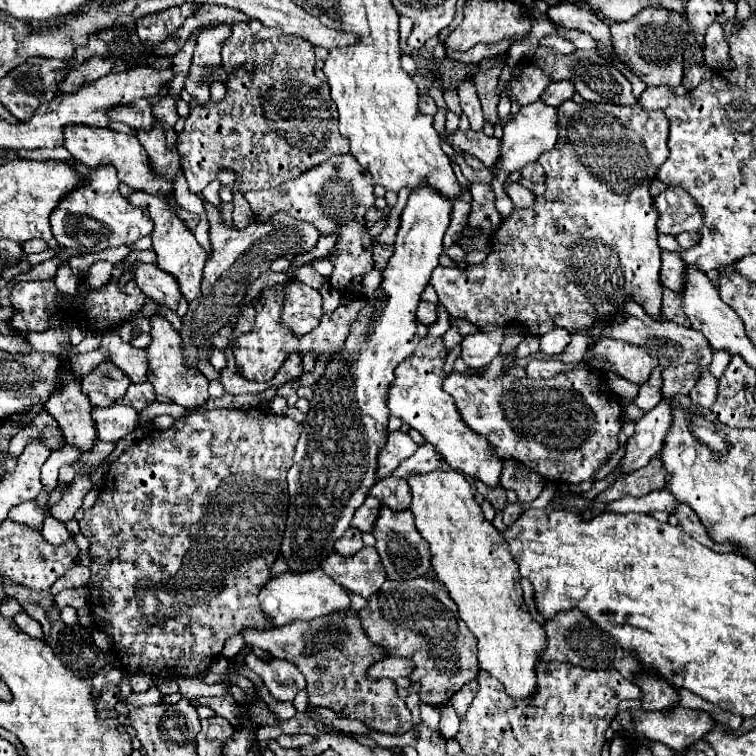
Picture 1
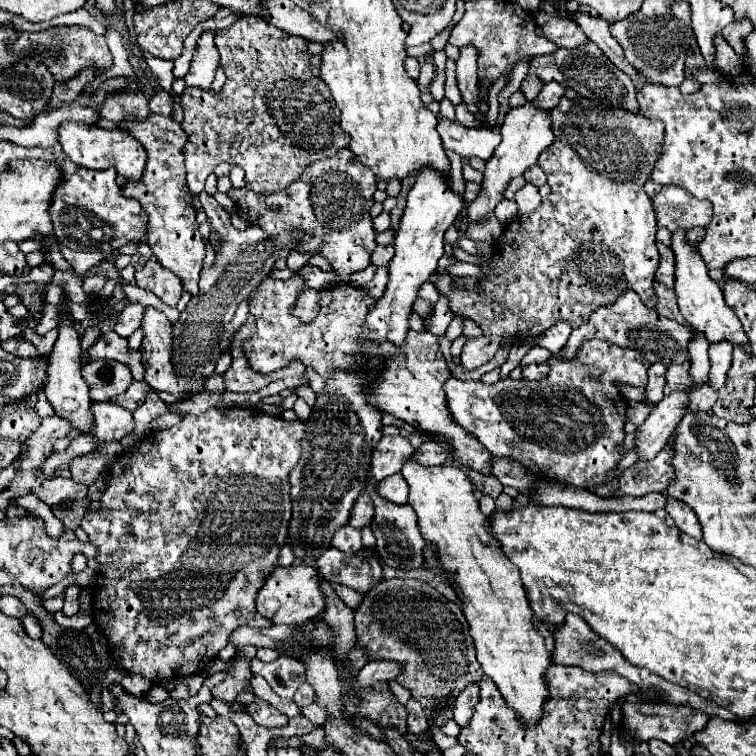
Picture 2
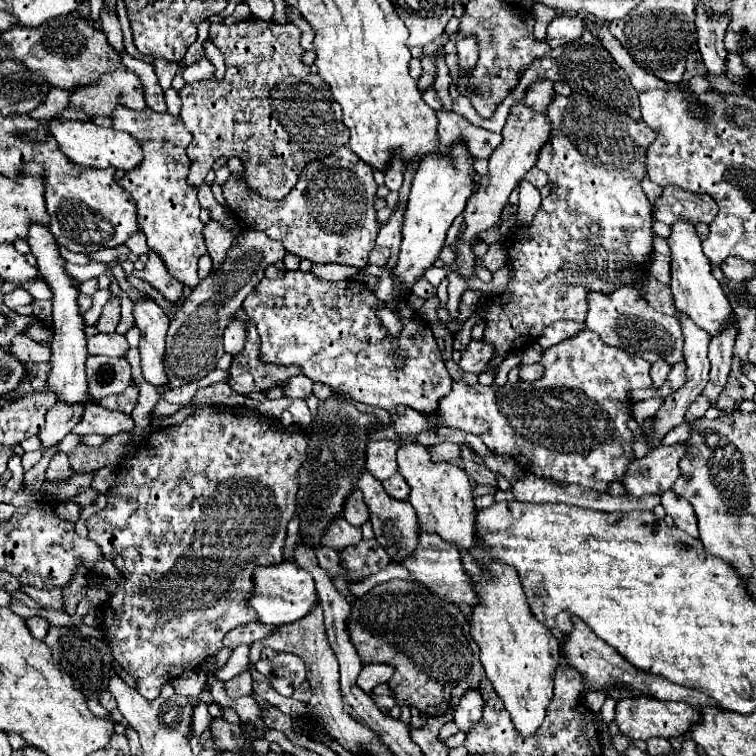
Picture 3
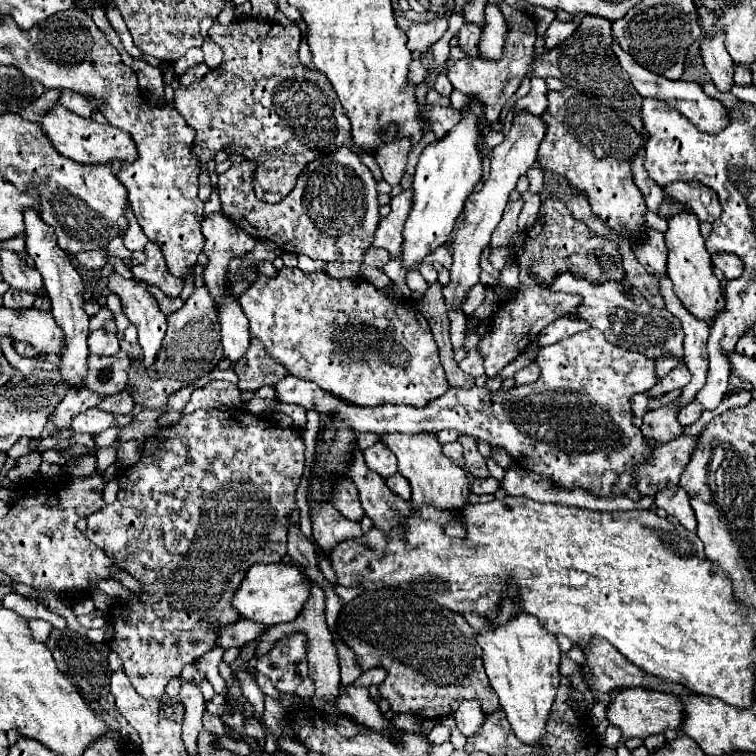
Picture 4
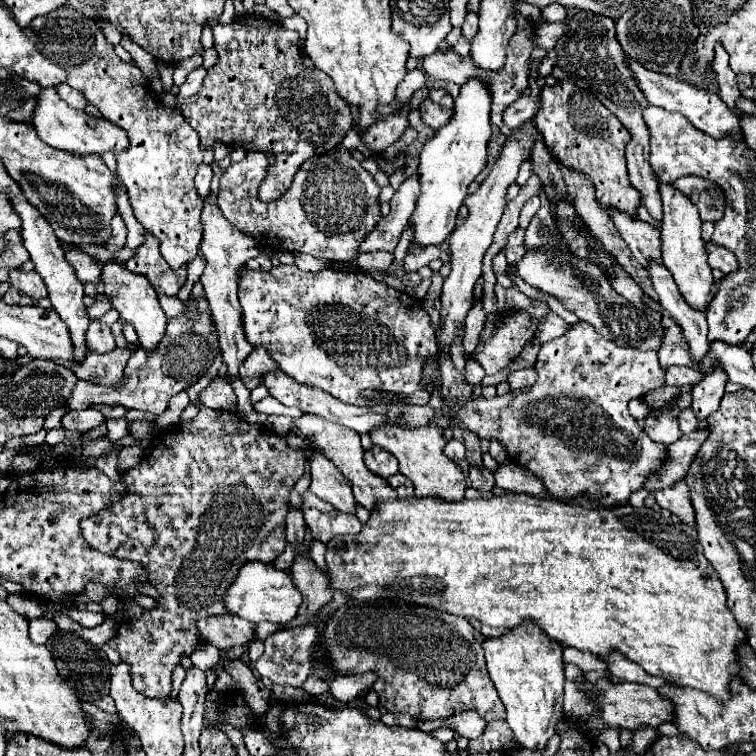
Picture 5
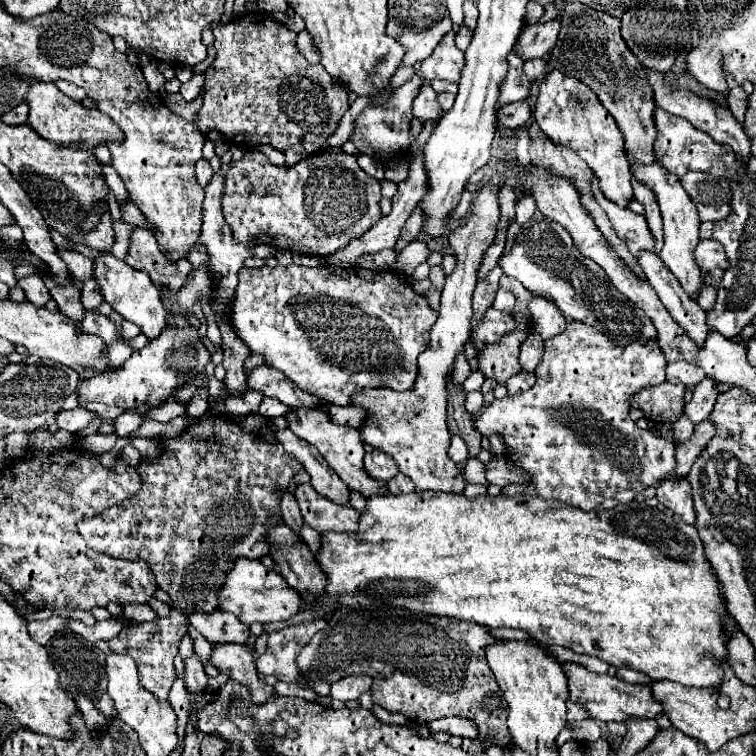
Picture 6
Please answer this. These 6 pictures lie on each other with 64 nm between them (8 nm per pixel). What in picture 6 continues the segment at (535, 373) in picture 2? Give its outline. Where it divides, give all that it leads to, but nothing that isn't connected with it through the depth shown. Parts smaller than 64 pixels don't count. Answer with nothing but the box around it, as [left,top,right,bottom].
[506,372,534,396]

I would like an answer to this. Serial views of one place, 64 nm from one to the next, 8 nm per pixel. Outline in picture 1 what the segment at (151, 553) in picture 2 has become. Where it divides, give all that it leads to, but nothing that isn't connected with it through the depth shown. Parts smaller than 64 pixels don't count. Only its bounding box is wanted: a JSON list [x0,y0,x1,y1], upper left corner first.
[80,408,302,676]

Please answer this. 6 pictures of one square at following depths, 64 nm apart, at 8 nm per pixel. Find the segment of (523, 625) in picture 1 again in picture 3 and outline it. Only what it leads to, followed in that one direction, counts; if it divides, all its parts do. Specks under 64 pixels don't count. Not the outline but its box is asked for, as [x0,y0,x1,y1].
[396,440,560,738]

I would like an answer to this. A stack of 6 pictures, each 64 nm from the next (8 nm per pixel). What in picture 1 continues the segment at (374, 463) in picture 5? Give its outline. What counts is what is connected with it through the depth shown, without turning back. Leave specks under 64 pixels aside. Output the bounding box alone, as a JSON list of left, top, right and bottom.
[376,430,418,478]

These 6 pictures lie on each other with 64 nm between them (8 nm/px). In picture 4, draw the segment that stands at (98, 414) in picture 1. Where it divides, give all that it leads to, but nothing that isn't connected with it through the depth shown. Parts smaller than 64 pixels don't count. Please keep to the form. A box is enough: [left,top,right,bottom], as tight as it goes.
[72,408,132,434]

